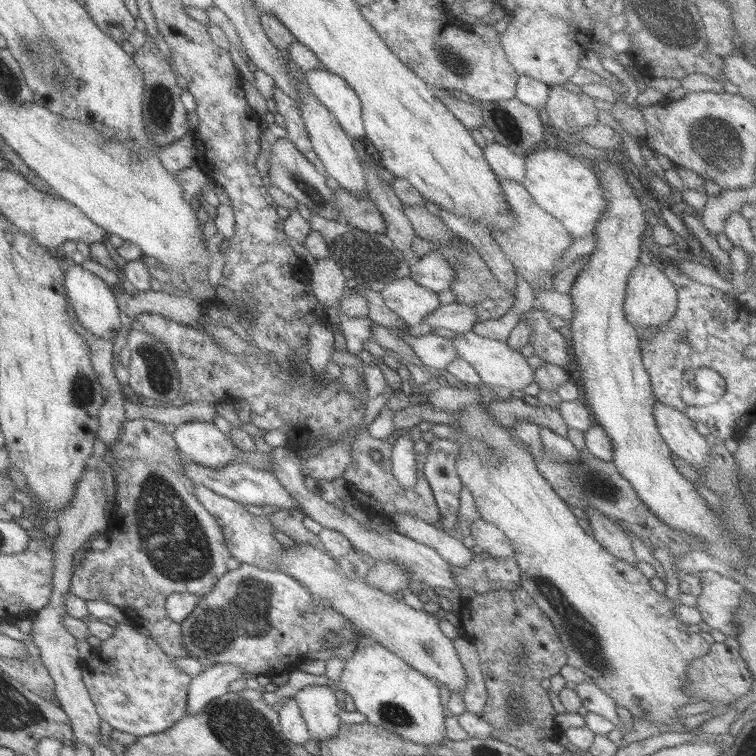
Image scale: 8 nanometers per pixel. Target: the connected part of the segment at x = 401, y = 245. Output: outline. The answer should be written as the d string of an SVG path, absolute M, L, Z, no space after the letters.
M373 160L363 163L367 198L382 216L386 228L383 235L403 254L405 262L411 265L420 257L411 249L411 241L415 238L414 230L402 211L402 203L387 183L387 176L376 165Z

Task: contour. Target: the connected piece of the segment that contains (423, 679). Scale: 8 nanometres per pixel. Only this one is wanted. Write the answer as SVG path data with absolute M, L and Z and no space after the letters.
M375 643L356 648L345 659L334 689L351 698L354 712L365 716L367 724L383 728L415 744L436 745L446 738L443 727L445 714L435 682L411 668L383 645Z

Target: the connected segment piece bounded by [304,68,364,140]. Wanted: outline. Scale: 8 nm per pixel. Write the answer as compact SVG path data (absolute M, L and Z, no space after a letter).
M317 68L305 70L304 79L311 96L327 108L347 136L358 140L364 136L359 100L340 76Z

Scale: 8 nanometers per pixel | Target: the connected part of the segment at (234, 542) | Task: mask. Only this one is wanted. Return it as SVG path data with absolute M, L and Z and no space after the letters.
M199 485L192 487L195 500L210 516L213 516L217 525L220 526L225 546L230 554L231 564L250 565L267 571L279 571L279 568L275 566L276 558L284 552L284 548L273 537L275 529L267 522L264 515L249 514L245 505L218 496L205 487L199 487Z

